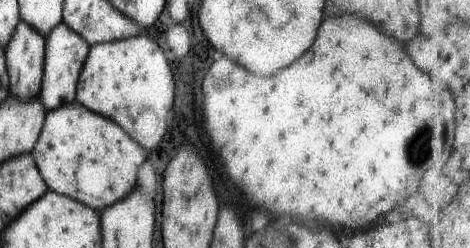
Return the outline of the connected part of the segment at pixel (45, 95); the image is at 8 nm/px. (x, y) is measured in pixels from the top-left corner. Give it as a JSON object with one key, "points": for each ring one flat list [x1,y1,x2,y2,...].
{"points":[[64,21,60,22,56,28,52,29,52,32,48,33,45,44,43,78,38,95,40,104,46,108,46,112,76,101,80,72,90,47,90,44,80,34,74,32,72,28,68,28]]}

